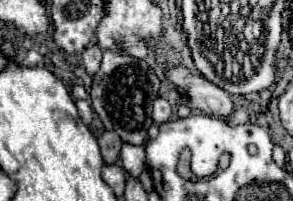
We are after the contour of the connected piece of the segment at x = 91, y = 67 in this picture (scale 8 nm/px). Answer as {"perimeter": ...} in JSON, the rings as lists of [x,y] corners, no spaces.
{"perimeter":[[[96,44],[90,46],[90,48],[86,48],[86,50],[82,52],[82,66],[84,66],[84,70],[86,70],[90,76],[98,72],[100,60],[102,60],[102,50],[100,50]]]}

